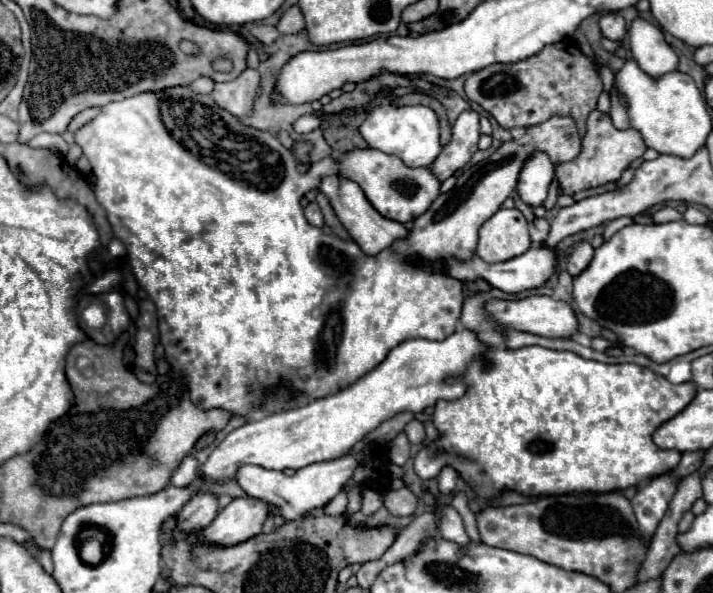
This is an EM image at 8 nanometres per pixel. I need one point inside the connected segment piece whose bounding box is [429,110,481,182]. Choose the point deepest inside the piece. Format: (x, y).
(463, 144)

